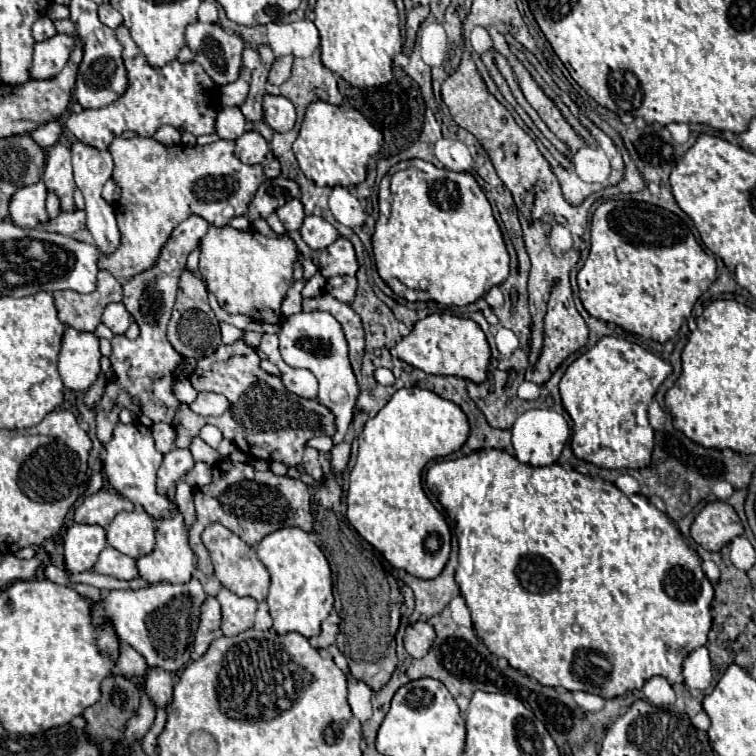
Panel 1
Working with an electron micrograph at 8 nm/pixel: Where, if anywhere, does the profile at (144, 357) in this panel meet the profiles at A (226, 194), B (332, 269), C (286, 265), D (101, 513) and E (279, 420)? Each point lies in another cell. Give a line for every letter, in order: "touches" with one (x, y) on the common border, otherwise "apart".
A: touches (166, 241)
B: apart
C: touches (203, 235)
D: apart
E: touches (176, 413)

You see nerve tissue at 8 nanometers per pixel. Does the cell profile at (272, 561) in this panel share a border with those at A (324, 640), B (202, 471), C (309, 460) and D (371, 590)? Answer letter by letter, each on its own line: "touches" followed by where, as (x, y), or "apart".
A: touches (322, 622)
B: apart
C: apart
D: touches (329, 566)

